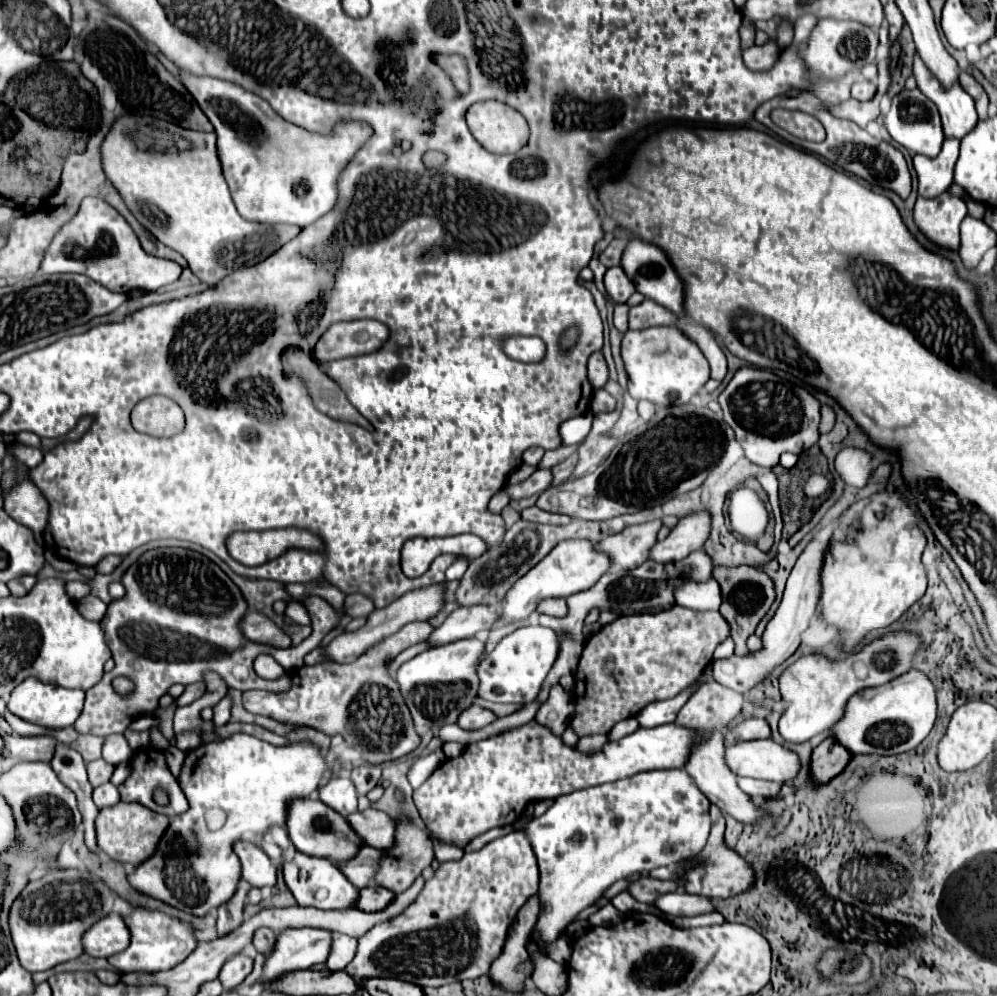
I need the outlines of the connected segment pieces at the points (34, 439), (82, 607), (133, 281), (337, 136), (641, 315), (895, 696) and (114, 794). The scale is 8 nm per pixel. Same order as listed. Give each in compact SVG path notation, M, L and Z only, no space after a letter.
M22 431L16 435L16 441L22 443L22 445L28 445L28 447L38 447L42 449L42 443L40 443L40 437L36 433L30 433L30 431Z
M88 595L88 597L84 597L84 599L78 601L78 611L80 611L86 619L102 621L102 617L106 615L106 603L100 601L100 599L94 597L94 595Z
M86 197L74 221L60 229L58 237L54 237L50 249L46 251L40 269L48 275L82 273L92 281L106 285L106 289L124 295L128 295L132 289L156 291L164 285L174 283L182 273L182 267L178 263L146 255L126 219L120 217L120 213L106 201L96 197Z
M190 73L182 75L182 83L186 85L186 89L190 89L200 109L206 113L206 117L212 121L216 129L218 157L224 169L224 177L228 181L238 213L246 217L248 221L292 223L298 227L306 227L318 221L336 205L338 177L342 169L346 169L346 165L354 159L358 149L374 133L370 125L366 125L364 121L354 121L354 119L338 121L330 133L314 133L314 131L288 123L278 113L274 113L274 109L270 109L266 101L252 95L250 91L242 91L242 87L234 83L212 79L212 77L196 77Z
M644 299L640 305L630 307L630 329L646 329L656 325L674 325L674 315L662 305Z
M910 669L882 687L854 693L846 703L842 719L828 731L828 735L850 753L894 755L918 747L928 737L934 719L936 687L922 671Z
M110 781L104 783L104 785L100 785L100 787L96 787L92 797L94 797L94 803L98 805L98 809L102 809L102 807L112 807L112 805L116 805L116 803L120 801L118 787L112 785Z

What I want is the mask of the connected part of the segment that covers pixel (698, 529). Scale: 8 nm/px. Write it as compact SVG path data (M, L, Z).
M696 513L692 517L684 517L670 531L664 541L658 541L650 549L650 561L654 563L674 563L686 559L690 553L702 549L702 541L706 541L710 533L710 517L706 513Z

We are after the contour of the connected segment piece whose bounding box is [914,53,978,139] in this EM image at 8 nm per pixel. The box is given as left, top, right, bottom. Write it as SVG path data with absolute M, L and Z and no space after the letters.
M914 53L914 79L918 83L918 89L936 103L946 137L962 139L966 133L970 133L970 129L974 129L978 121L974 99L962 89L960 83L954 83L952 87L944 87L930 73L930 69L926 69L918 53Z

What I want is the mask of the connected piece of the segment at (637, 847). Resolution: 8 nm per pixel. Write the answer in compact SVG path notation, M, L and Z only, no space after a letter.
M682 769L636 773L614 783L578 789L574 793L558 797L544 815L532 819L522 829L540 867L538 895L542 897L542 913L534 929L538 929L542 933L542 939L550 943L582 909L598 901L614 881L626 879L636 873L640 875L642 871L650 871L654 867L668 867L674 865L674 861L682 861L698 853L702 845L706 845L710 833L708 807L710 801L694 785L692 777L688 773L682 773Z

